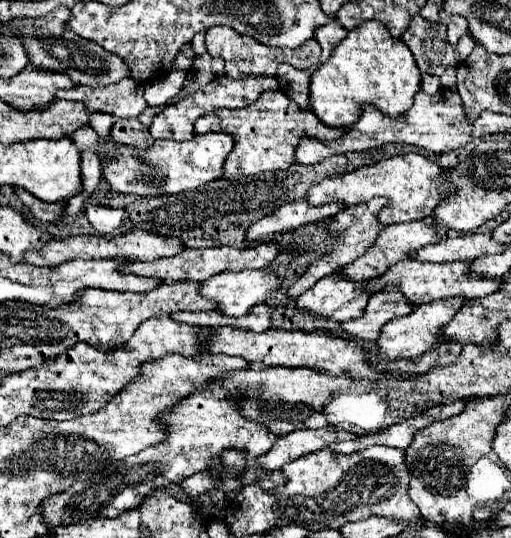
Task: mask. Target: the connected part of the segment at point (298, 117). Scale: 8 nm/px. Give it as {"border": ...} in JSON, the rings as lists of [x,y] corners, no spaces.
{"border":[[[263,91],[259,99],[255,99],[249,107],[243,109],[219,109],[207,113],[195,121],[195,133],[209,133],[209,131],[223,131],[233,135],[233,151],[227,155],[223,163],[221,177],[223,179],[241,179],[251,177],[263,171],[279,171],[295,163],[293,151],[303,135],[317,137],[317,139],[337,139],[345,129],[341,127],[327,127],[319,123],[313,111],[301,111],[293,99],[289,99],[283,91]]]}

